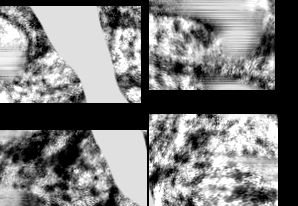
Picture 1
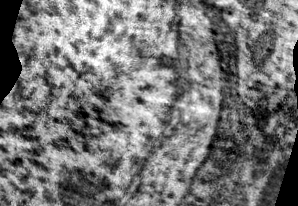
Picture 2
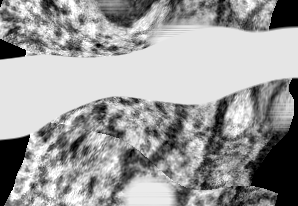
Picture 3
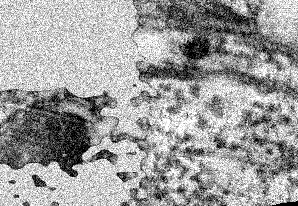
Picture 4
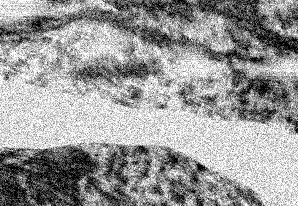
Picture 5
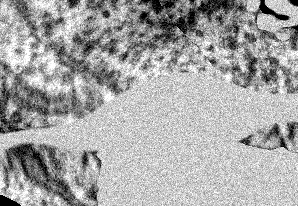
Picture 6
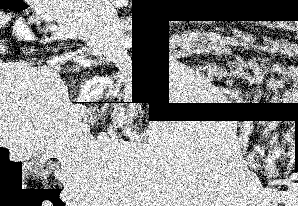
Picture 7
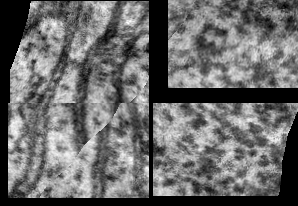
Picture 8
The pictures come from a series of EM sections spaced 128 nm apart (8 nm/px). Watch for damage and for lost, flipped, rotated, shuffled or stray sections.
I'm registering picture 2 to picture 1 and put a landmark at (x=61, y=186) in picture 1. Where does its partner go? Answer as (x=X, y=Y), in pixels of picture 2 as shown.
(x=86, y=147)

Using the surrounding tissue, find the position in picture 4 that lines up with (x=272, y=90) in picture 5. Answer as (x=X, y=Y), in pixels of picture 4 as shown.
(x=284, y=115)

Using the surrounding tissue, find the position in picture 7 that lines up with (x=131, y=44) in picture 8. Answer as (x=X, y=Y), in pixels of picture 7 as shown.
(x=252, y=55)

